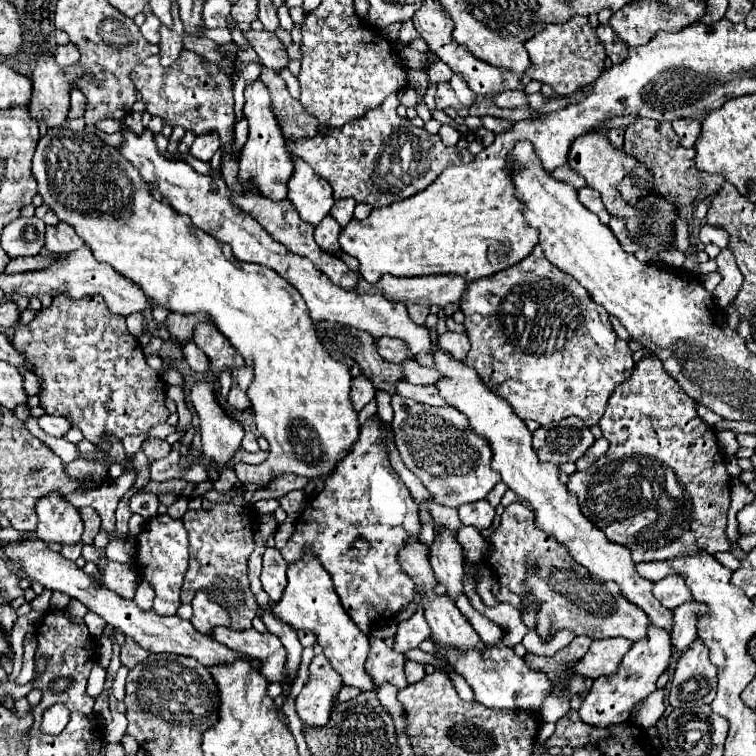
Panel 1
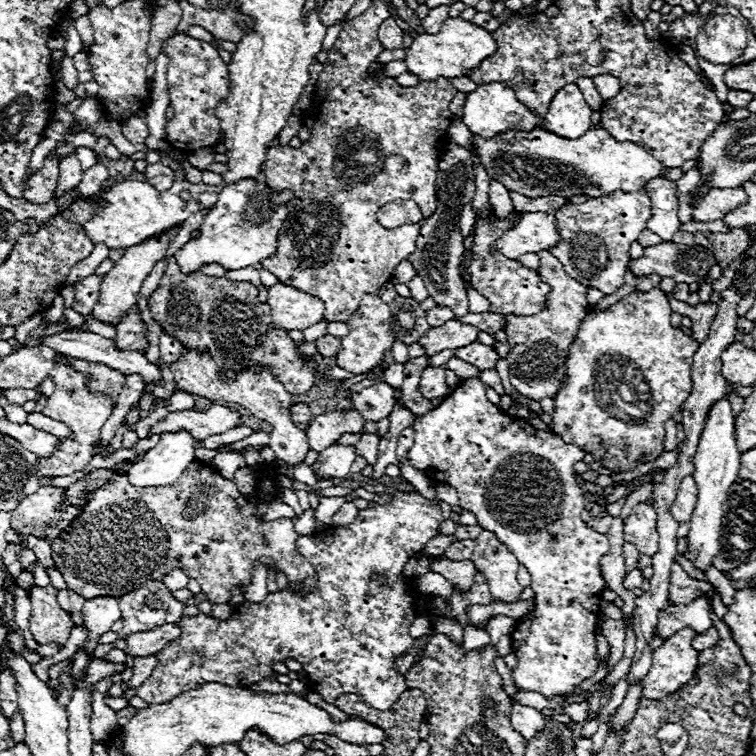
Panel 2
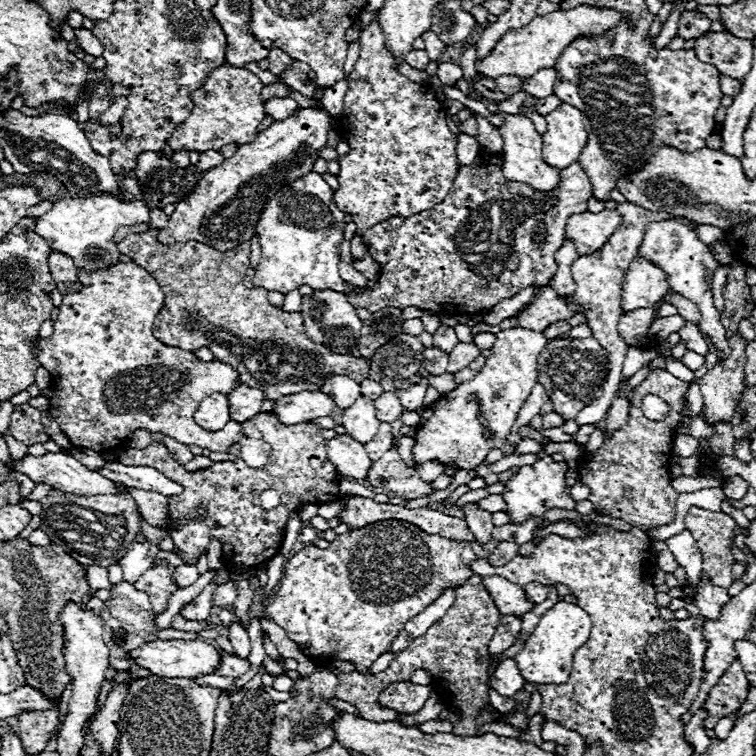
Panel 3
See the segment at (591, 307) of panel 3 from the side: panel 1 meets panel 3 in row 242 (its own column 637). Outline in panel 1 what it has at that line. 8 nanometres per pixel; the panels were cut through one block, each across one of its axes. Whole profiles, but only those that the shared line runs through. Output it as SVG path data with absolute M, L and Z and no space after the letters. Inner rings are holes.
M510 504L502 514L502 524L496 534L488 540L488 566L494 570L500 584L508 586L512 592L520 592L524 586L532 588L536 600L540 600L538 634L548 638L550 632L568 628L578 636L590 636L594 640L622 636L632 642L642 640L648 628L648 616L642 608L636 608L630 600L620 596L616 582L602 582L590 576L590 572L576 564L568 550L556 542L554 536L540 532L532 520L532 512L522 504ZM526 564L536 564L534 574L526 574Z

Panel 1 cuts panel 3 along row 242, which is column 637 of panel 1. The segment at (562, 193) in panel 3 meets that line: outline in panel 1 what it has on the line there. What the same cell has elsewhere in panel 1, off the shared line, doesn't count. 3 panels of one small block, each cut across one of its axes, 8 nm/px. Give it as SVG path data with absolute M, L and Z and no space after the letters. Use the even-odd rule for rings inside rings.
M654 354L642 358L630 380L616 386L598 424L602 434L610 440L608 452L590 468L574 472L568 482L568 490L576 494L580 510L592 524L602 528L612 542L628 546L634 562L672 560L698 550L708 554L732 550L726 536L730 476L726 472L726 458L718 444L716 430L698 416L696 402L664 370Z

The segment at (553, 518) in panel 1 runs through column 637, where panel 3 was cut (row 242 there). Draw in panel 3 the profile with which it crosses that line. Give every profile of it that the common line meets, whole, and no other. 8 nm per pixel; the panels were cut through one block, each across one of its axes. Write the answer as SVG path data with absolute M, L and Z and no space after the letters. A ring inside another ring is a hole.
M602 210L598 214L580 212L572 214L566 222L566 240L572 240L576 252L590 254L602 248L612 232L620 226L620 216L616 210Z

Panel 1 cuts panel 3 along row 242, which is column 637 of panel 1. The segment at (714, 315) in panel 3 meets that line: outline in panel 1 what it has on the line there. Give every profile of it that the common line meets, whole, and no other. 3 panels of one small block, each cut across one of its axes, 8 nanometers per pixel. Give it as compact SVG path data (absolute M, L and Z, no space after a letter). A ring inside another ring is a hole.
M650 624L648 628L650 628L650 634L644 640L634 642L634 646L624 656L616 674L600 676L594 680L592 690L586 694L580 708L580 718L586 724L598 726L598 728L622 724L630 718L634 706L656 690L656 680L668 668L672 646L670 646L670 632L664 632L664 628L654 628L654 624Z

